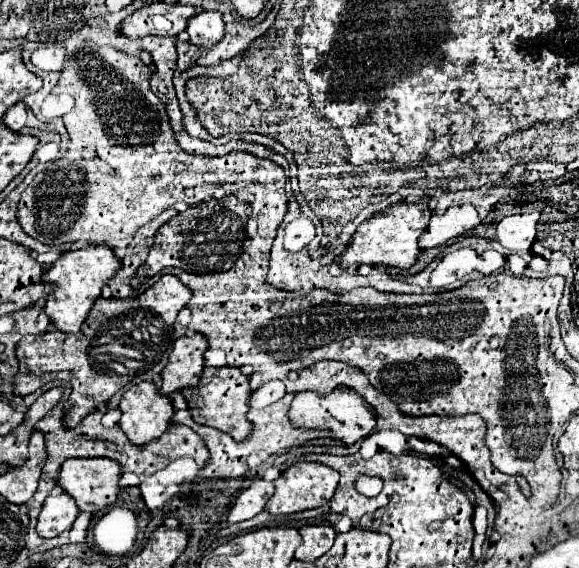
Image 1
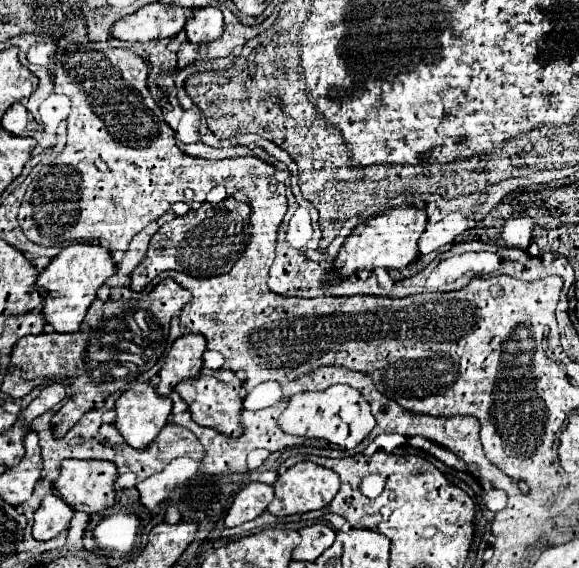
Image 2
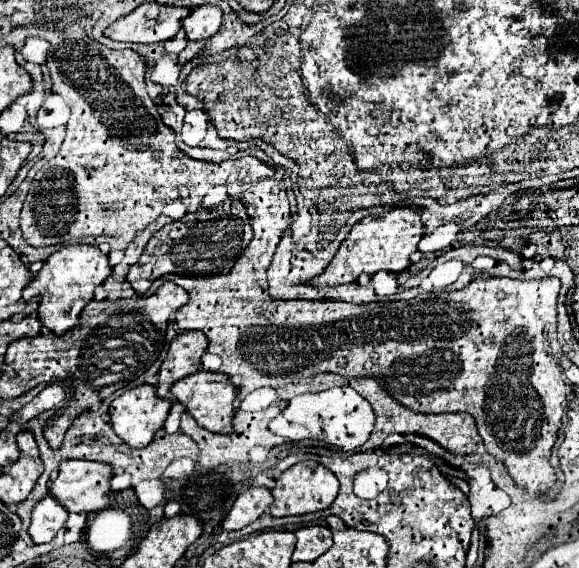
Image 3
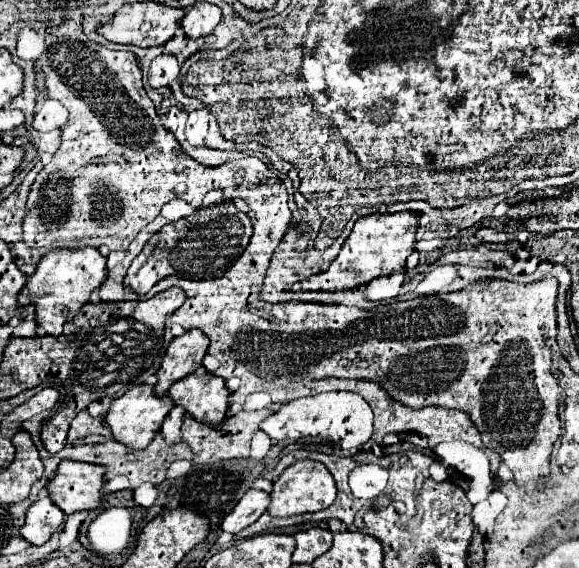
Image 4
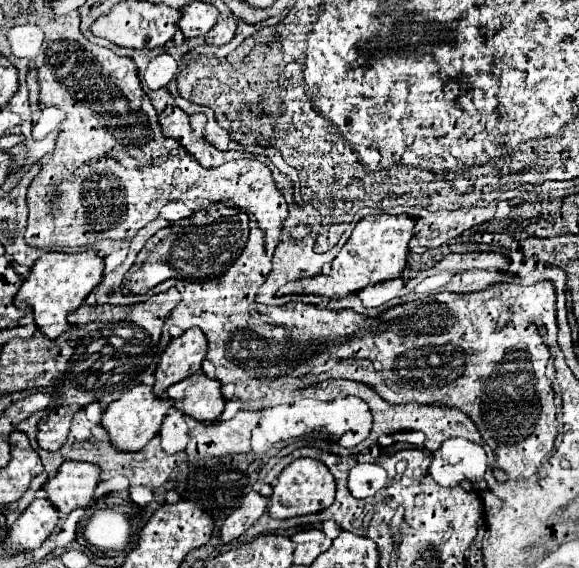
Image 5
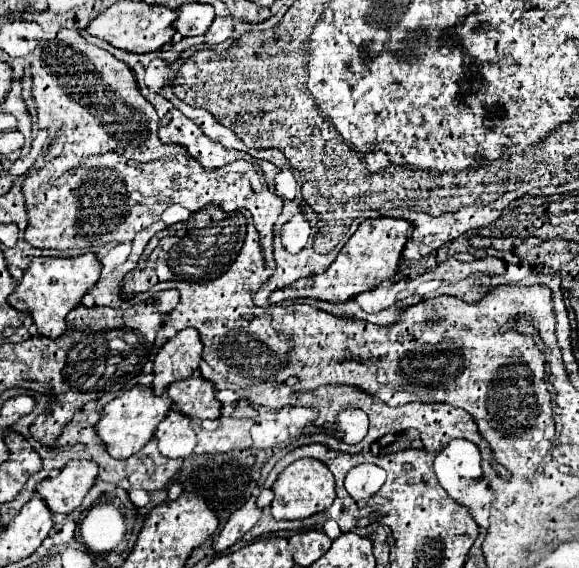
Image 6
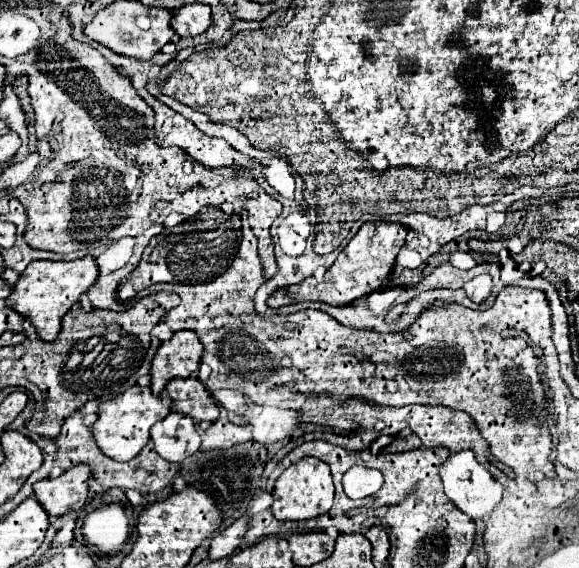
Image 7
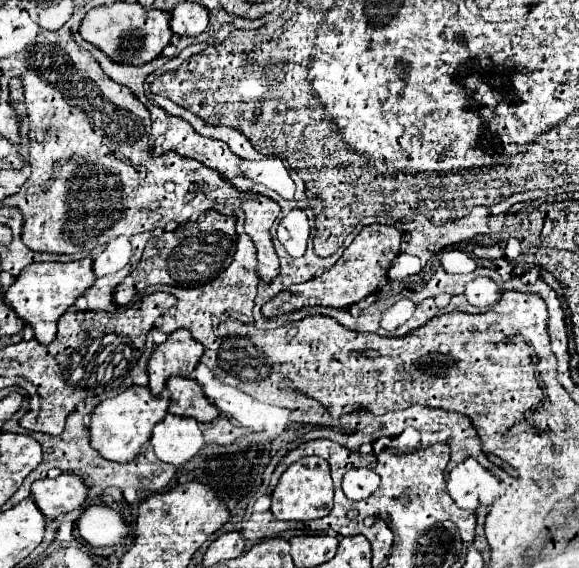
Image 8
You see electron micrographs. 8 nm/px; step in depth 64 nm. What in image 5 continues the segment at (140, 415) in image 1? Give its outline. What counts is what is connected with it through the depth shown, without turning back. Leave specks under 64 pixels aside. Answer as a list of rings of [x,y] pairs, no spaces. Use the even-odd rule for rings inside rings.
[[[138,384],[134,386],[132,390],[124,392],[118,400],[114,400],[104,416],[102,416],[102,426],[104,430],[108,432],[114,448],[120,448],[120,450],[126,450],[126,452],[136,452],[136,450],[142,450],[160,430],[160,424],[166,416],[166,412],[172,408],[172,400],[170,398],[158,398],[154,396],[152,392],[152,386],[144,386],[144,384]]]

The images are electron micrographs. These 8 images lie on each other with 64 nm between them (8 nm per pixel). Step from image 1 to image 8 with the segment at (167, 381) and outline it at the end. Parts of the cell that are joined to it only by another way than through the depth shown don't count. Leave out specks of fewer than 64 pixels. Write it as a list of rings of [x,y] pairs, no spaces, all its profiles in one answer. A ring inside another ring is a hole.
[[[176,330],[150,356],[148,376],[150,392],[158,396],[172,376],[190,376],[200,362],[204,346],[192,338],[188,330]]]

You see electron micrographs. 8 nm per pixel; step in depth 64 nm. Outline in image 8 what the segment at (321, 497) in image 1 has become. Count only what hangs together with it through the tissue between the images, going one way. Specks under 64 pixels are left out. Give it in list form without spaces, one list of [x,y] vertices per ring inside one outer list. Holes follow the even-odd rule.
[[[318,456],[300,458],[280,476],[278,486],[272,492],[270,512],[276,516],[276,520],[316,520],[332,510],[332,496],[334,488],[328,462]]]

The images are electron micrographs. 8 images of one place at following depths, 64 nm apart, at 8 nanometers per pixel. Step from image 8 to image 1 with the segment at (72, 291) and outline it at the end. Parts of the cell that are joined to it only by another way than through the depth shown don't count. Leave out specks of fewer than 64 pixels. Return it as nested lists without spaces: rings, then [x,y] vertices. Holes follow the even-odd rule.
[[[86,246],[78,250],[64,252],[50,270],[46,270],[44,280],[54,284],[54,292],[46,298],[46,314],[54,322],[54,326],[62,332],[72,332],[76,334],[86,320],[92,304],[96,298],[100,298],[100,292],[104,284],[120,270],[120,258],[112,252],[108,246]]]

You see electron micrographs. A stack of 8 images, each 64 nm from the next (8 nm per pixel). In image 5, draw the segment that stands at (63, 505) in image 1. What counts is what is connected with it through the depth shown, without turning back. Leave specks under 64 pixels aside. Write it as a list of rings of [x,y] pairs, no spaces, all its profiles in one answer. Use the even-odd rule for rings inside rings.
[[[34,500],[16,520],[16,524],[10,530],[8,540],[4,542],[4,548],[10,550],[34,550],[42,546],[42,542],[52,534],[52,530],[58,524],[58,510],[46,500]]]

